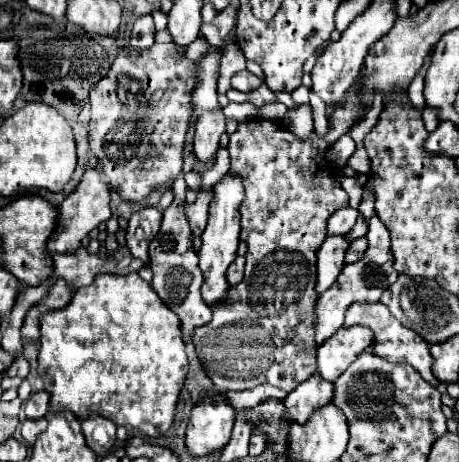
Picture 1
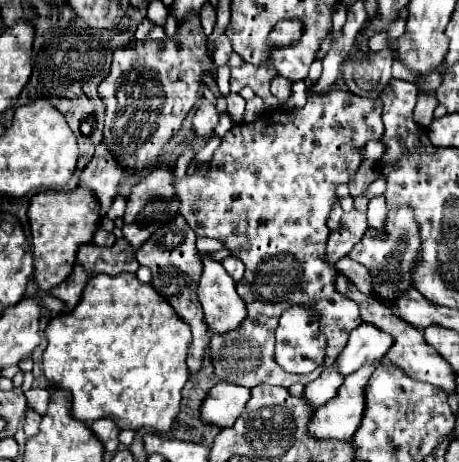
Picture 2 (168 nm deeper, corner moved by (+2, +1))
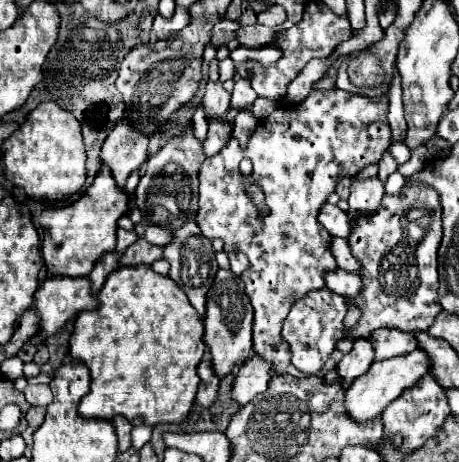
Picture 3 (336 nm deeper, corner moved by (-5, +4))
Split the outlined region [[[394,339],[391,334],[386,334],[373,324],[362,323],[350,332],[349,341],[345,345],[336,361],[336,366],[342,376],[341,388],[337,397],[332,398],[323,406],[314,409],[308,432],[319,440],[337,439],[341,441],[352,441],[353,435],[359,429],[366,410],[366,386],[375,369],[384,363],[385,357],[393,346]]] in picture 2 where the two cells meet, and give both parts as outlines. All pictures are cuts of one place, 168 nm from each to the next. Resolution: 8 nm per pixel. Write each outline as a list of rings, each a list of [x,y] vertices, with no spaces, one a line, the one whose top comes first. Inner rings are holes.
[[[362,323],[350,332],[349,341],[336,361],[343,377],[369,363],[385,360],[394,339],[373,324]]]
[[[384,360],[375,361],[365,366],[361,366],[358,370],[344,377],[341,388],[339,388],[337,397],[332,398],[323,406],[314,409],[311,423],[308,425],[308,432],[319,440],[337,439],[341,441],[352,441],[353,435],[359,429],[361,421],[363,421],[364,412],[366,410],[366,386],[375,369],[381,366]]]

